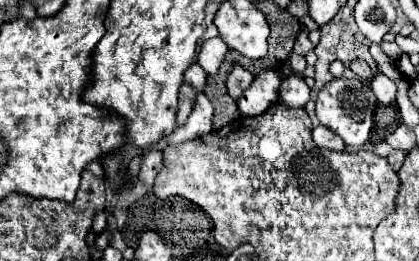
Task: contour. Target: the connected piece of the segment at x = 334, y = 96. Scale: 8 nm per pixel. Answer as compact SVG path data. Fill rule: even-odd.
M333 79L317 95L317 117L321 125L329 127L335 135L339 135L347 149L361 147L369 139L373 127L373 109L375 95L369 85L363 85L361 79Z

